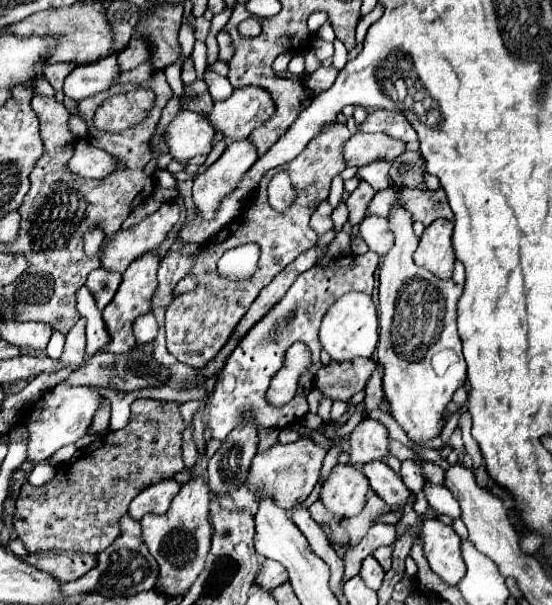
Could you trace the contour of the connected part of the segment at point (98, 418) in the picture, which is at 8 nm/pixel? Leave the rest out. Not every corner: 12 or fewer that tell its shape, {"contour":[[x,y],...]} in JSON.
{"contour":[[100,401],[88,433],[100,433],[110,425],[110,401]]}

